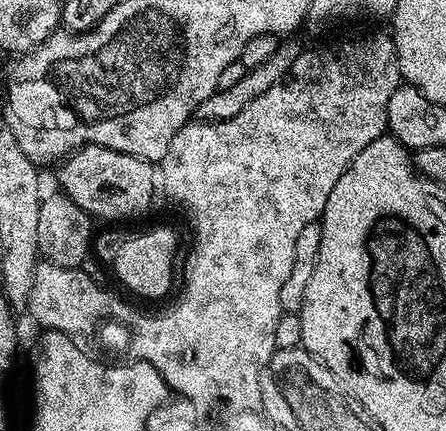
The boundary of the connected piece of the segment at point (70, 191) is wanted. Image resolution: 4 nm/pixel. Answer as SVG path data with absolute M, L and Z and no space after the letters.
M81 147L71 152L59 167L59 190L97 220L128 219L131 215L140 215L151 205L156 187L158 191L158 171L149 160L118 153L114 149Z

